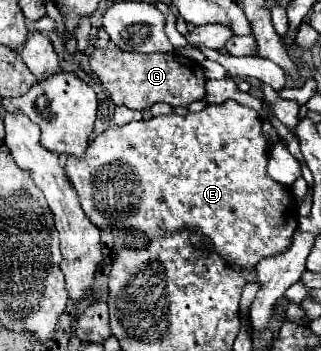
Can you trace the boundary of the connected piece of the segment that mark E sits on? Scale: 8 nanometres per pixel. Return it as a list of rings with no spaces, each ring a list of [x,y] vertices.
[[[226,100],[206,106],[196,114],[170,114],[124,126],[110,126],[90,142],[84,158],[70,158],[66,162],[66,176],[80,196],[84,214],[90,216],[96,228],[106,230],[110,226],[110,230],[128,232],[146,240],[188,230],[194,248],[206,248],[204,240],[208,238],[208,244],[226,264],[252,270],[262,258],[286,252],[298,228],[298,204],[294,194],[288,186],[266,174],[268,160],[270,144],[262,134],[260,114],[236,100]]]

